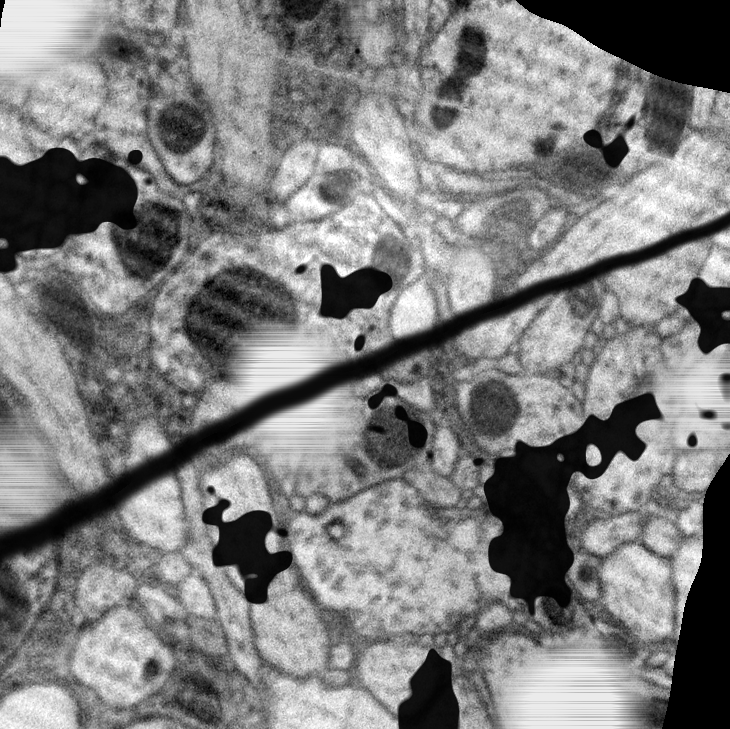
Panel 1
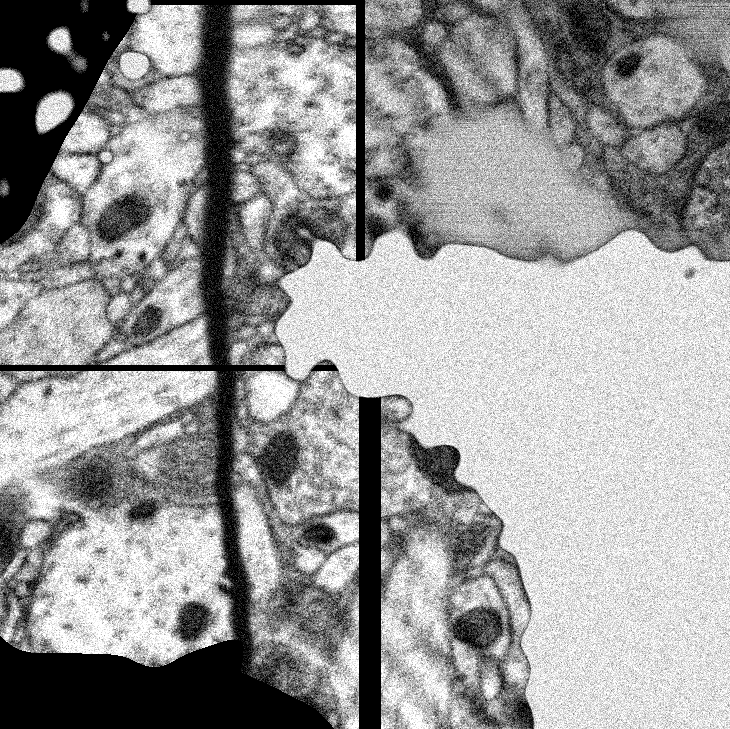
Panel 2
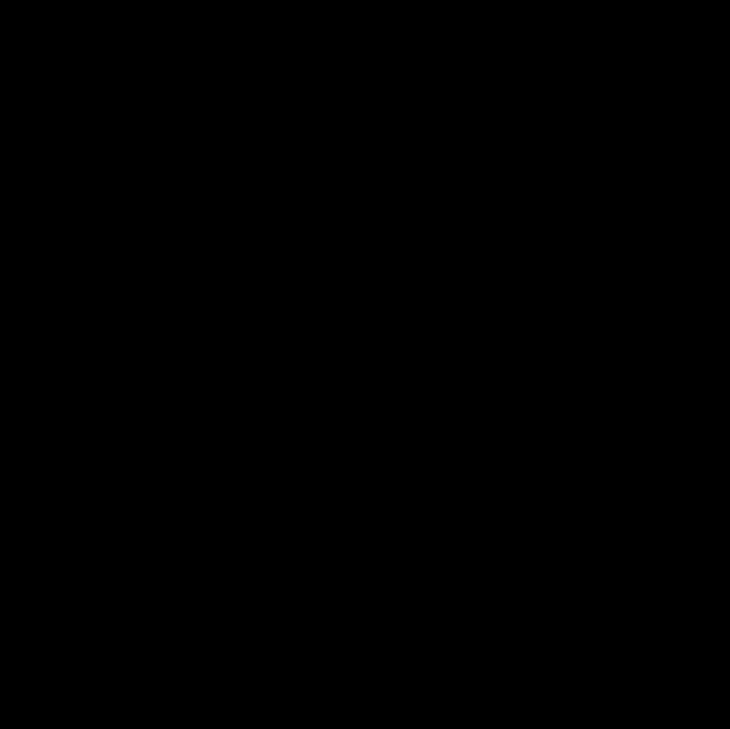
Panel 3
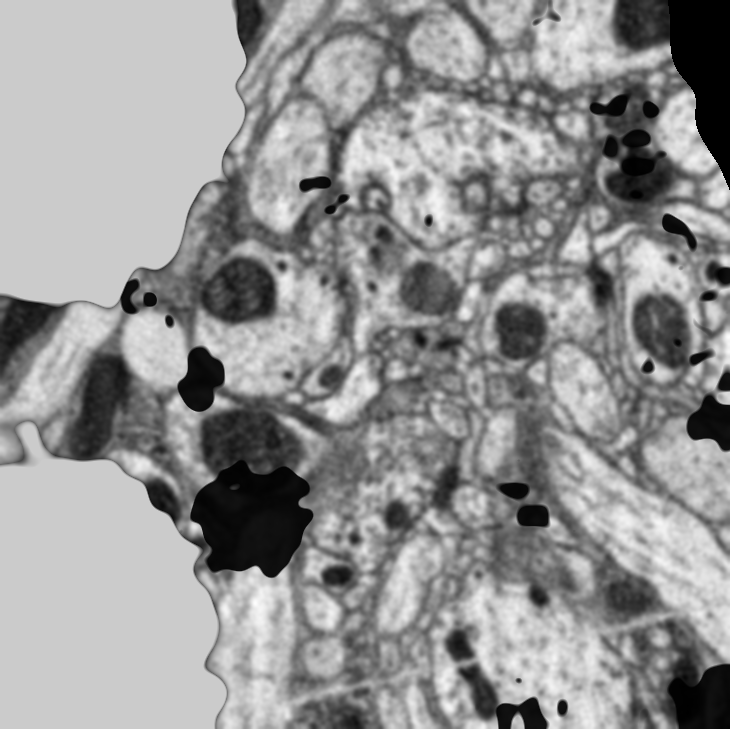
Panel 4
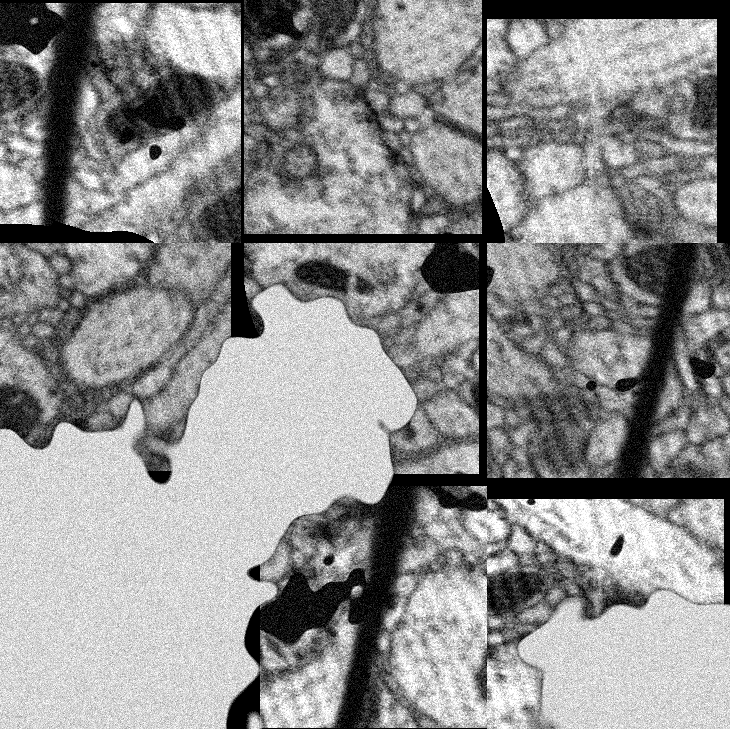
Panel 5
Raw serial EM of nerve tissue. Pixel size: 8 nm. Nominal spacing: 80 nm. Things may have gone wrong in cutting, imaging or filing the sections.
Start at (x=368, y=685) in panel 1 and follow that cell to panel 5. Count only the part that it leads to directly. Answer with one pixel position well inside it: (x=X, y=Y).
(x=456, y=167)

